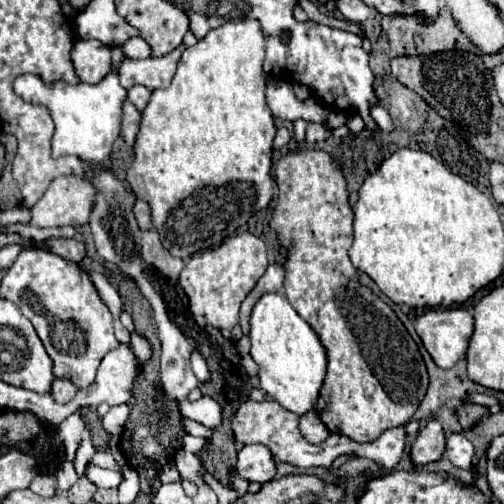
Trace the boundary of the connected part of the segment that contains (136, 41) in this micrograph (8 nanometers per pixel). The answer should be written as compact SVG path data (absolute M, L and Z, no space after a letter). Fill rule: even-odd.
M129 38L125 44L119 46L123 50L123 56L127 56L129 60L137 60L137 58L149 58L151 56L151 48L143 38Z

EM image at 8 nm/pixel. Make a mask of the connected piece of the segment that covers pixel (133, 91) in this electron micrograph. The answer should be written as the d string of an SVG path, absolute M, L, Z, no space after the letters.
M135 86L135 88L129 88L129 90L127 90L127 98L137 106L139 112L147 106L149 96L151 96L151 90L147 90L147 88L143 88L143 86Z

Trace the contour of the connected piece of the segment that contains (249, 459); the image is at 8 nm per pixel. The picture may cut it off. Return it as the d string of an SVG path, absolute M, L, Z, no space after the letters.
M261 444L243 446L237 452L237 464L231 468L235 478L245 478L249 482L265 484L275 478L275 462L269 448Z

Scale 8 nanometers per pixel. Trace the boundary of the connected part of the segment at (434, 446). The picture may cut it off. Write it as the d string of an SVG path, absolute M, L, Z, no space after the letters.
M431 420L425 428L419 430L413 446L411 446L411 460L415 466L425 466L429 462L441 460L445 452L445 436L439 420Z

